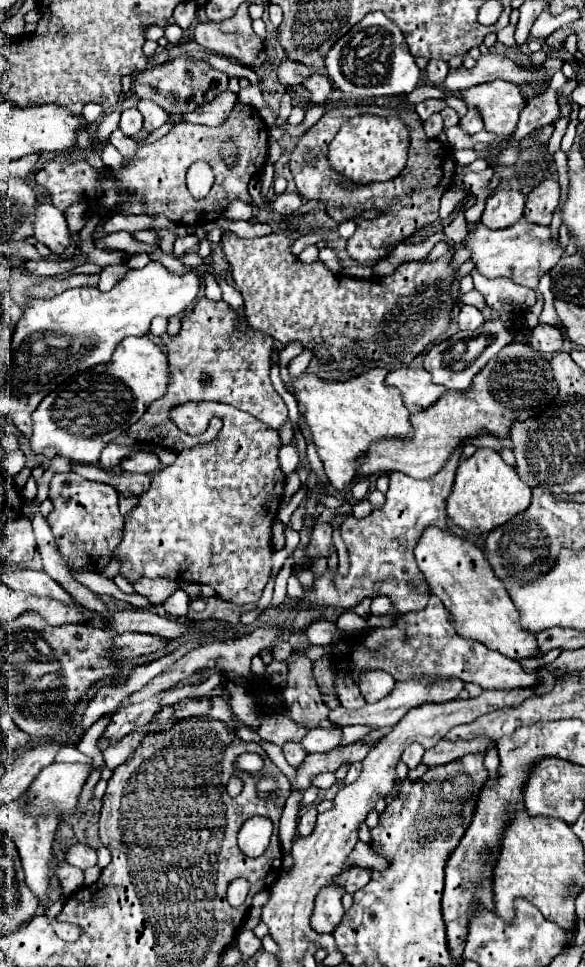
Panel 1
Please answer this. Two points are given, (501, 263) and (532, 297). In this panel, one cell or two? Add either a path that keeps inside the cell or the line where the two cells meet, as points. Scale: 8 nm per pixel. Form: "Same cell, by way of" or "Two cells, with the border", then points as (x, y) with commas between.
Two cells, with the border (474, 270), (479, 271), (480, 275), (490, 279), (498, 277), (510, 278), (516, 283), (534, 289)

